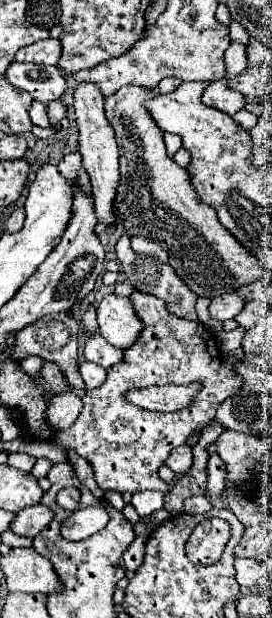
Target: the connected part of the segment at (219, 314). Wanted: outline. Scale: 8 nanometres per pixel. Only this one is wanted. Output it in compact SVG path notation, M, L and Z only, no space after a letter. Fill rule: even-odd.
M225 293L221 297L215 297L209 305L209 315L217 321L225 321L225 319L233 319L243 307L243 299L235 293Z

